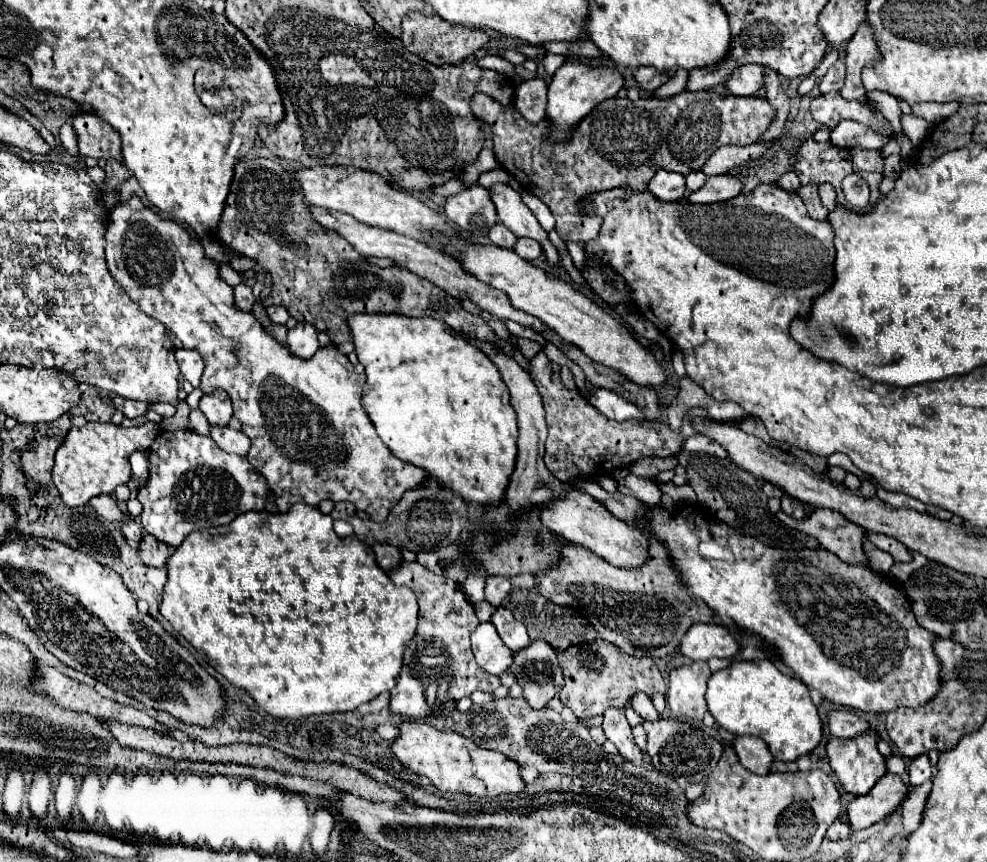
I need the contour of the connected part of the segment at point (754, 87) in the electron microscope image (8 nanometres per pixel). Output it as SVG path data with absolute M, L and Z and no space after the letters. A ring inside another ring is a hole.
M744 65L744 67L736 67L736 71L732 71L732 75L726 79L724 87L732 93L732 95L756 95L758 89L762 87L762 71L764 67L760 65Z

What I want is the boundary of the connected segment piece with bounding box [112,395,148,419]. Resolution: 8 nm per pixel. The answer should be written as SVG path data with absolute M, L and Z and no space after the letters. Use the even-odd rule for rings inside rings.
M118 395L112 399L112 403L118 411L122 411L130 419L144 415L146 409L148 409L148 403L144 403L144 401L132 401L132 399L124 399L124 397L118 397Z

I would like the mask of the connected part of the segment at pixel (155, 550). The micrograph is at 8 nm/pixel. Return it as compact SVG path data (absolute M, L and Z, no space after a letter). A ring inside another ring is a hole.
M144 535L140 541L140 559L148 567L166 567L166 559L170 557L168 545L158 541L154 535Z

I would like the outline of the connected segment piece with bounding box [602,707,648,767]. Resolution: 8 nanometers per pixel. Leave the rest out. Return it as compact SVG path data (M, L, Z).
M608 709L604 713L604 721L602 721L602 729L606 733L606 737L618 747L620 755L626 757L628 761L632 761L634 765L640 765L640 767L648 767L646 763L642 763L640 759L640 749L638 745L634 743L634 737L630 733L630 725L624 717L624 709Z

